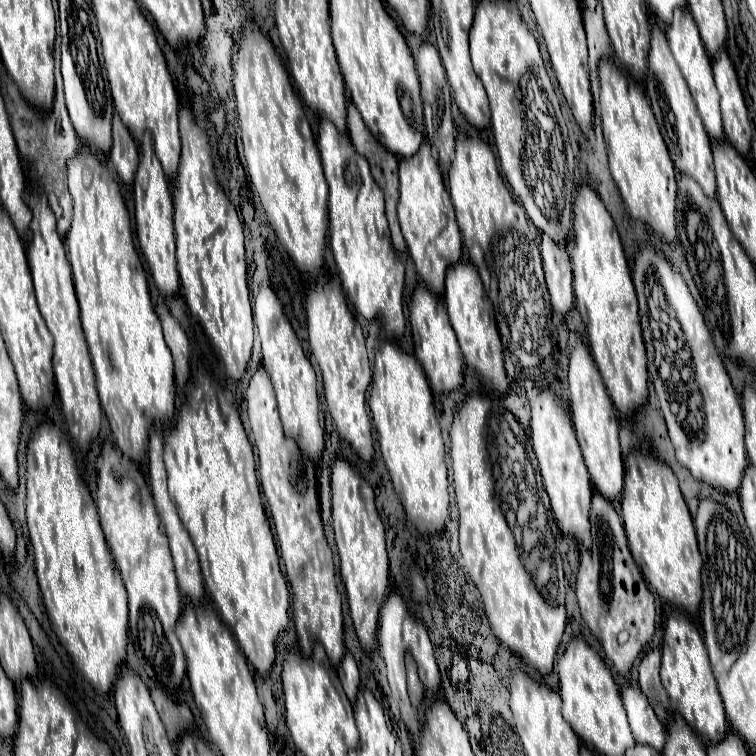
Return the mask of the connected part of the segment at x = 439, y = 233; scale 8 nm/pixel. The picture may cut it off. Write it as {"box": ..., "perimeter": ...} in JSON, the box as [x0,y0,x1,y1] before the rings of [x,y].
{"box":[398,140,462,296],"perimeter":[[[424,140],[416,156],[400,160],[398,218],[418,274],[422,276],[426,286],[440,296],[444,292],[446,270],[462,256],[462,236],[456,224],[456,212],[452,208],[450,194],[444,186],[442,170],[438,166],[438,160],[432,156],[428,140]]]}

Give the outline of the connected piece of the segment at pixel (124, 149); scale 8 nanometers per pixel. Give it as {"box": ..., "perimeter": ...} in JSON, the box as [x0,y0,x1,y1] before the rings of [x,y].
{"box":[110,116,138,184],"perimeter":[[[114,116],[114,144],[112,144],[112,152],[110,152],[110,160],[118,172],[118,176],[122,178],[124,184],[132,184],[136,168],[138,168],[138,146],[132,138],[132,134],[128,132],[128,128],[122,124],[120,116]]]}

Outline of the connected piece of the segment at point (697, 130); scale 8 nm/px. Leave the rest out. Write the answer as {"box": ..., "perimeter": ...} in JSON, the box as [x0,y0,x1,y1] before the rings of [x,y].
{"box":[648,22,716,196],"perimeter":[[[658,22],[652,24],[652,48],[648,56],[648,68],[654,74],[656,80],[660,80],[668,102],[670,110],[676,116],[676,134],[678,134],[678,144],[680,144],[680,170],[690,174],[704,190],[706,196],[716,196],[716,178],[714,178],[714,168],[712,168],[712,148],[710,148],[710,136],[704,130],[704,124],[700,120],[700,114],[696,112],[696,104],[692,104],[692,94],[688,92],[688,84],[684,84],[684,76],[680,76],[680,68],[676,68],[676,60],[672,60],[672,52],[668,48],[668,40],[664,30],[658,26]]]}

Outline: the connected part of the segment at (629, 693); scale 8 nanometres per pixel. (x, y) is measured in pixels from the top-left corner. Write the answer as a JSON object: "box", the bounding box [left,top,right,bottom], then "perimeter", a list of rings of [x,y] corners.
{"box":[622,686,666,752],"perimeter":[[[624,686],[622,702],[628,712],[628,722],[636,742],[648,744],[662,752],[666,742],[666,728],[664,724],[660,724],[660,720],[656,720],[652,706],[648,704],[648,700],[644,700],[644,696],[640,696],[640,690],[636,686]]]}

